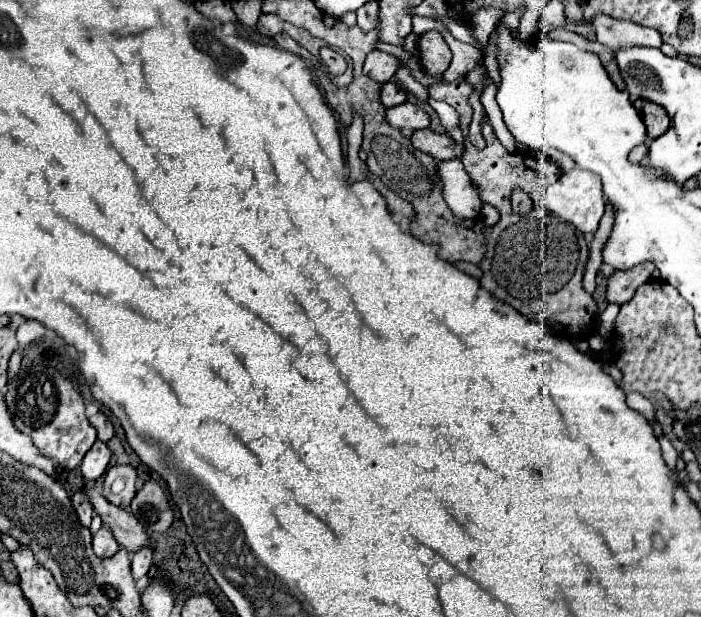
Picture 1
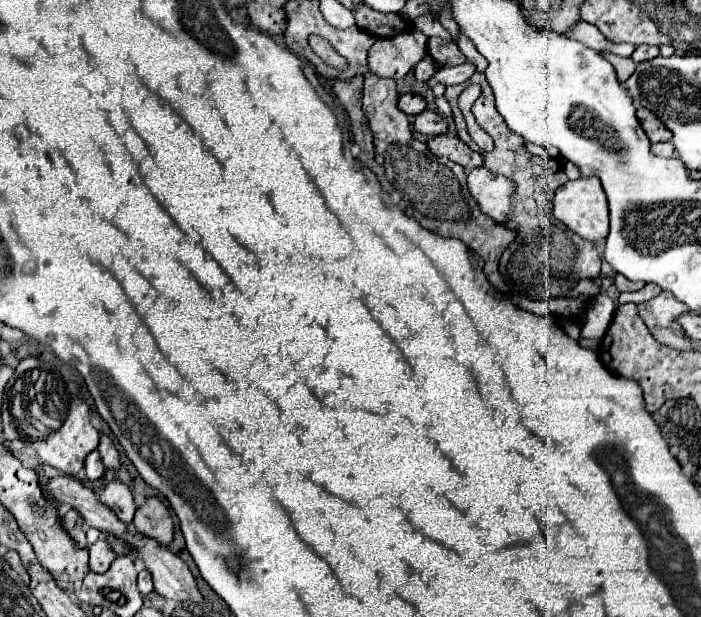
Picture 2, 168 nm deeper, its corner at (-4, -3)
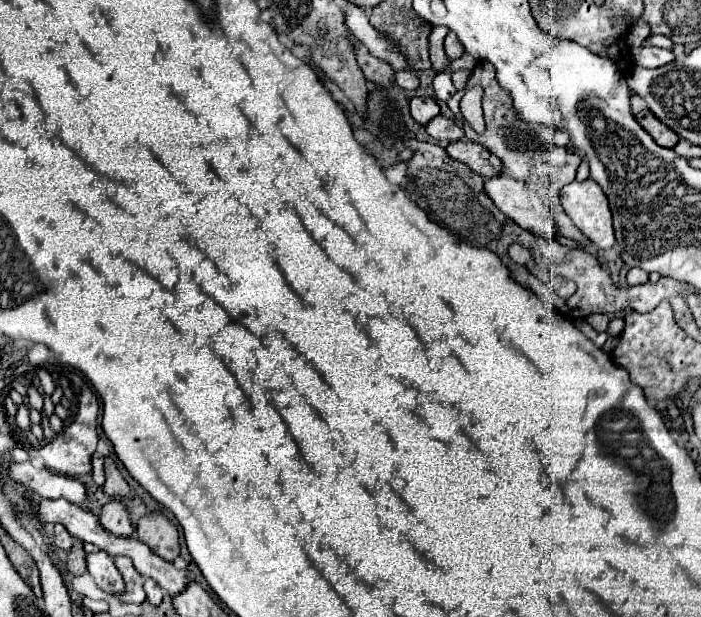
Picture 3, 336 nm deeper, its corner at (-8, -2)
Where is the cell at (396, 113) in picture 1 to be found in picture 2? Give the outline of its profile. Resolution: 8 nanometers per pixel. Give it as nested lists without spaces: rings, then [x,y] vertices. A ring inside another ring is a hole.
[[[423,110],[421,114],[415,114],[411,118],[413,128],[425,136],[439,136],[447,132],[447,122],[441,114],[431,112],[431,110]]]

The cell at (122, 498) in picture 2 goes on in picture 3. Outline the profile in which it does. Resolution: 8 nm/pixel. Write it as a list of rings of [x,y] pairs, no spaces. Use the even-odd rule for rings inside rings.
[[[111,501],[107,505],[103,505],[101,515],[99,515],[99,525],[113,533],[115,537],[129,537],[133,533],[131,521],[129,521],[129,513],[127,509],[121,505],[121,501]]]

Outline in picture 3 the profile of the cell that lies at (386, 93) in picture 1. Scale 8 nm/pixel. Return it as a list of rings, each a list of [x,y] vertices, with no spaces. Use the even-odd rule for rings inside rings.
[[[413,97],[411,99],[411,115],[417,123],[427,125],[433,117],[439,115],[439,105],[431,97]]]

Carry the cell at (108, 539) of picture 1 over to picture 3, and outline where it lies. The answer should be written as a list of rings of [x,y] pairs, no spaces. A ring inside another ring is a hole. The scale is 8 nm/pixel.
[[[97,551],[87,555],[87,571],[95,579],[97,587],[109,595],[117,595],[125,591],[125,581],[117,571],[113,557],[105,551]]]

